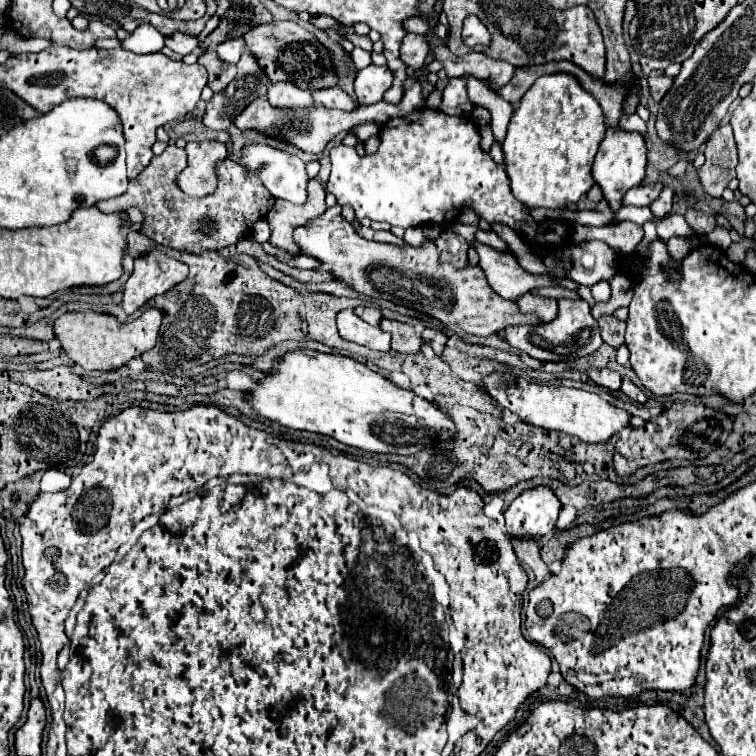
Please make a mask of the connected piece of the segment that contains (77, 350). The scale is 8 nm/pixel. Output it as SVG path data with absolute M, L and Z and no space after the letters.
M158 309L144 311L132 323L120 325L116 317L84 311L84 313L66 313L54 321L54 337L60 339L62 351L84 371L112 371L126 365L130 359L140 357L156 345L162 313Z

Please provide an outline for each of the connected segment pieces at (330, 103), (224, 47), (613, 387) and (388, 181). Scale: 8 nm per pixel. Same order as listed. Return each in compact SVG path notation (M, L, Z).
M328 87L328 89L320 89L320 91L312 91L312 99L316 105L322 105L322 107L336 107L342 111L354 111L356 109L356 103L340 87Z
M228 39L228 41L224 41L224 43L220 43L216 47L216 53L226 63L238 63L238 59L242 55L242 49L244 49L244 41L242 39Z
M590 369L588 377L596 383L596 385L602 385L610 391L618 391L620 389L620 375L616 371L610 371L610 369Z
M418 109L406 117L396 117L384 123L380 131L380 147L374 155L358 157L354 147L338 145L330 151L330 159L332 173L326 183L326 191L330 191L340 205L352 205L356 219L368 217L370 221L386 221L404 229L426 223L452 223L466 207L464 203L470 201L472 211L488 223L510 225L532 243L558 246L570 241L571 227L565 221L549 219L536 222L530 217L528 209L512 195L504 165L496 165L490 155L480 149L480 133L470 117L452 117L434 109Z

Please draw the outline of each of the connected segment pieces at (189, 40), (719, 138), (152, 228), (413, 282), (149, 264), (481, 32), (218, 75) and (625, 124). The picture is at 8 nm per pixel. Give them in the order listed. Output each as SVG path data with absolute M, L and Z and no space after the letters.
M176 33L176 35L166 37L166 47L172 49L174 53L180 53L180 55L192 53L198 47L196 43L198 43L198 39L190 37L190 35L184 35L184 33Z
M720 125L708 139L704 149L704 165L698 169L698 179L706 195L710 197L722 197L722 191L726 189L728 181L736 177L736 145L732 127Z
M168 143L166 151L158 157L152 157L150 165L134 181L130 181L128 191L124 195L100 201L96 207L104 213L114 213L136 205L144 211L142 233L146 237L150 237L162 247L180 249L188 253L202 253L238 243L238 239L248 235L252 231L252 225L258 219L264 219L274 205L274 197L268 193L266 187L262 187L260 179L256 179L256 175L252 175L250 171L246 171L230 159L216 165L216 193L198 199L188 197L176 185L178 173L184 171L186 166L186 151L176 147L174 143Z
M318 217L318 223L298 227L294 231L294 241L300 245L304 255L330 263L334 277L348 283L358 293L416 309L442 321L444 325L460 325L472 335L488 337L508 325L542 323L536 315L522 315L516 301L502 299L498 293L494 293L478 265L454 269L450 263L438 263L438 251L432 241L426 241L422 247L396 247L368 241L362 239L342 217Z
M158 249L134 261L134 273L124 283L122 309L132 315L152 297L170 291L174 285L188 277L188 267L172 257L162 255Z
M470 15L464 21L464 31L462 31L462 39L468 47L476 47L476 45L488 45L490 43L490 33L488 29L478 21L478 17Z
M204 51L204 55L198 57L198 63L206 67L206 71L208 71L208 87L214 93L224 91L228 87L228 83L236 77L236 67L222 63L214 51Z
M638 113L634 115L622 115L620 117L620 129L624 131L636 131L644 137L644 141L648 141L648 131L646 131L646 123L638 117Z

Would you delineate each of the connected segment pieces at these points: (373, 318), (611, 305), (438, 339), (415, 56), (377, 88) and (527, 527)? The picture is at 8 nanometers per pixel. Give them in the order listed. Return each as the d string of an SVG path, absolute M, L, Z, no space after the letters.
M356 307L354 309L354 313L360 317L360 319L364 319L366 323L370 323L370 325L378 325L380 323L380 319L382 319L382 313L378 311L378 309L374 309L374 307Z
M616 273L614 279L612 279L612 297L610 297L610 301L596 303L592 307L592 315L598 319L600 315L614 313L618 307L628 305L630 299L632 299L632 287L634 287L634 283L632 283L630 277L626 277L622 273Z
M426 329L426 331L424 331L424 341L428 341L428 343L432 345L434 353L440 355L440 353L444 351L444 347L446 347L448 337L446 337L442 331L438 331L438 329Z
M408 33L402 41L402 47L400 47L400 55L402 55L402 61L406 63L406 67L412 67L412 69L420 69L426 55L428 55L428 43L424 37L420 35L414 35L414 33Z
M368 65L366 69L358 71L354 79L354 93L358 105L372 105L376 101L382 101L384 91L390 89L392 85L392 73L388 67L376 67Z
M540 485L518 495L504 511L506 533L516 539L536 539L554 531L560 513L556 495Z

